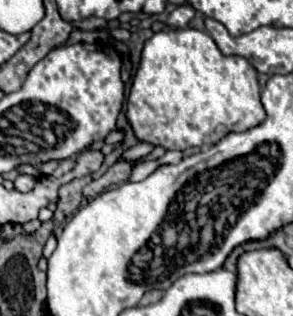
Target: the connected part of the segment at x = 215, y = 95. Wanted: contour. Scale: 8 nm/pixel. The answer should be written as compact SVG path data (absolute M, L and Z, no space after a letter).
M194 28L160 30L144 44L140 68L128 96L128 122L138 140L162 144L166 150L186 150L190 146L216 144L226 134L244 132L264 120L266 112L260 102L256 68L242 56L224 56L206 32Z

